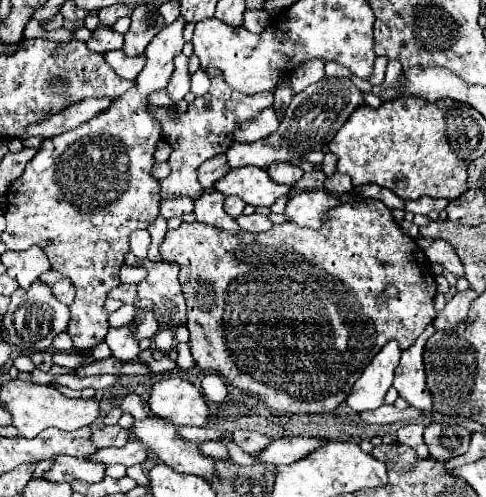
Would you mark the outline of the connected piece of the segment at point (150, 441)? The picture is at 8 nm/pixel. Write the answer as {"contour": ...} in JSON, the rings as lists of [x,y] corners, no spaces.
{"contour":[[[150,415],[146,419],[134,419],[132,433],[152,451],[152,455],[170,465],[174,471],[192,473],[204,477],[206,481],[216,481],[212,459],[200,455],[198,447],[182,439],[176,427],[162,417]]]}

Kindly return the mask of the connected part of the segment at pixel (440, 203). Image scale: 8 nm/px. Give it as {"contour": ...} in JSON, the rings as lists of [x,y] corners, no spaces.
{"contour":[[[420,197],[416,201],[406,201],[406,211],[412,213],[420,213],[420,215],[428,215],[432,211],[440,213],[450,205],[448,199],[432,199],[432,197]]]}

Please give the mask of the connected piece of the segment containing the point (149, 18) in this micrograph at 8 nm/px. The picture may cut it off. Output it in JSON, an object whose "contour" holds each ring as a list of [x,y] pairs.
{"contour":[[[136,5],[132,9],[132,25],[128,33],[124,33],[124,47],[122,51],[130,57],[144,55],[146,45],[164,29],[164,19],[160,15],[158,5]]]}

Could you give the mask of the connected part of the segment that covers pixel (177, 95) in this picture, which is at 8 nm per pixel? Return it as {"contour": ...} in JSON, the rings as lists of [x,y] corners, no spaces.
{"contour":[[[178,55],[174,59],[174,73],[170,77],[168,83],[168,93],[172,97],[172,107],[176,107],[176,101],[180,101],[188,91],[190,91],[190,71],[188,71],[188,57],[186,55]]]}

